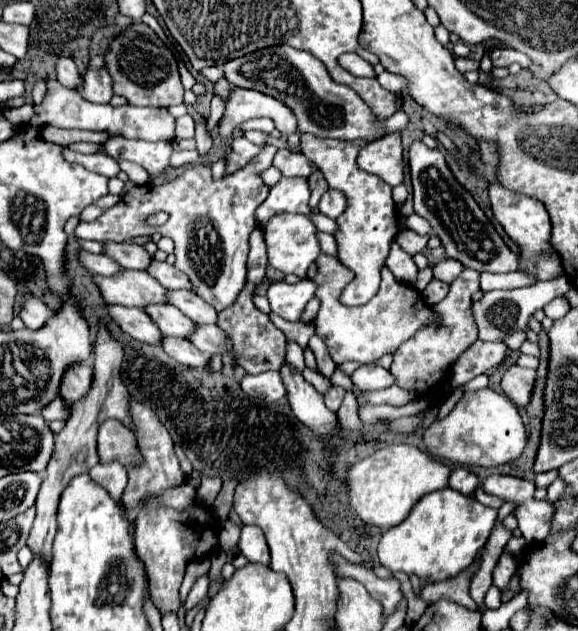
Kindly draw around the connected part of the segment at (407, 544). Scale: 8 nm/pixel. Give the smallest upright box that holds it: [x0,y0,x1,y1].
[377,488,497,582]

